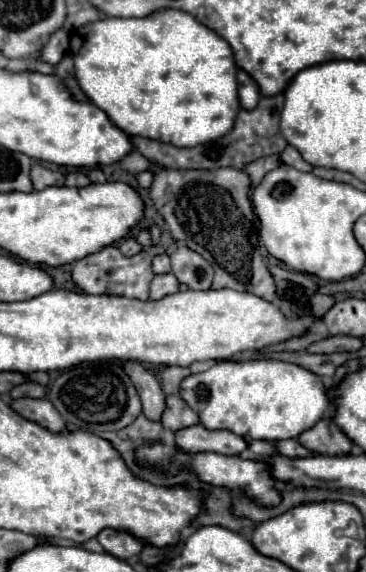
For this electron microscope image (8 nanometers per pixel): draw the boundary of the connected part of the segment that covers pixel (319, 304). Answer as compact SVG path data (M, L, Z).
M314 293L310 297L310 307L312 307L312 315L316 319L320 319L336 301L330 297L330 295L322 295L322 293Z

